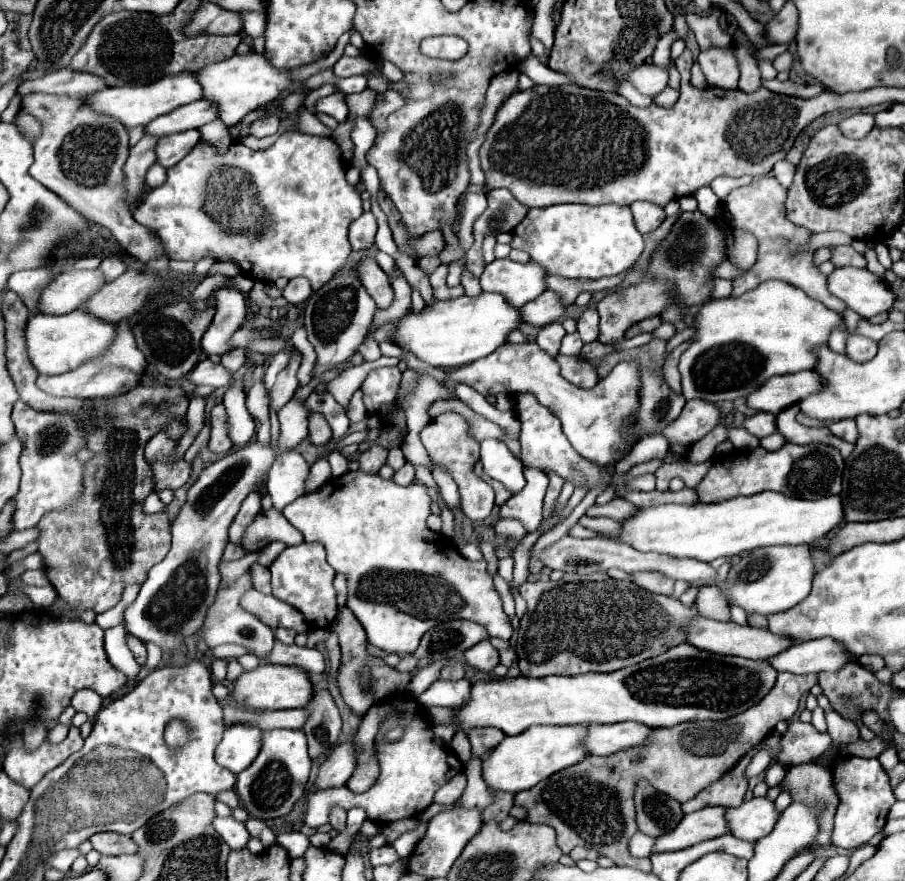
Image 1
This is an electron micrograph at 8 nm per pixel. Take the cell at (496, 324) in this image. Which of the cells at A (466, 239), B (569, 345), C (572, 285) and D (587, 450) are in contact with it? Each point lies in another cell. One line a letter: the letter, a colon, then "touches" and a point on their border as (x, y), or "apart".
A: apart
B: apart
C: apart
D: touches (478, 359)

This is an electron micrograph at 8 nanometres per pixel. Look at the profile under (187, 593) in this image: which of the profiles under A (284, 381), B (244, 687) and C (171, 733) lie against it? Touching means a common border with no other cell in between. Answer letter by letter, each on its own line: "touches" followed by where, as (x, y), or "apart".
A: touches (286, 403)
B: apart
C: apart

